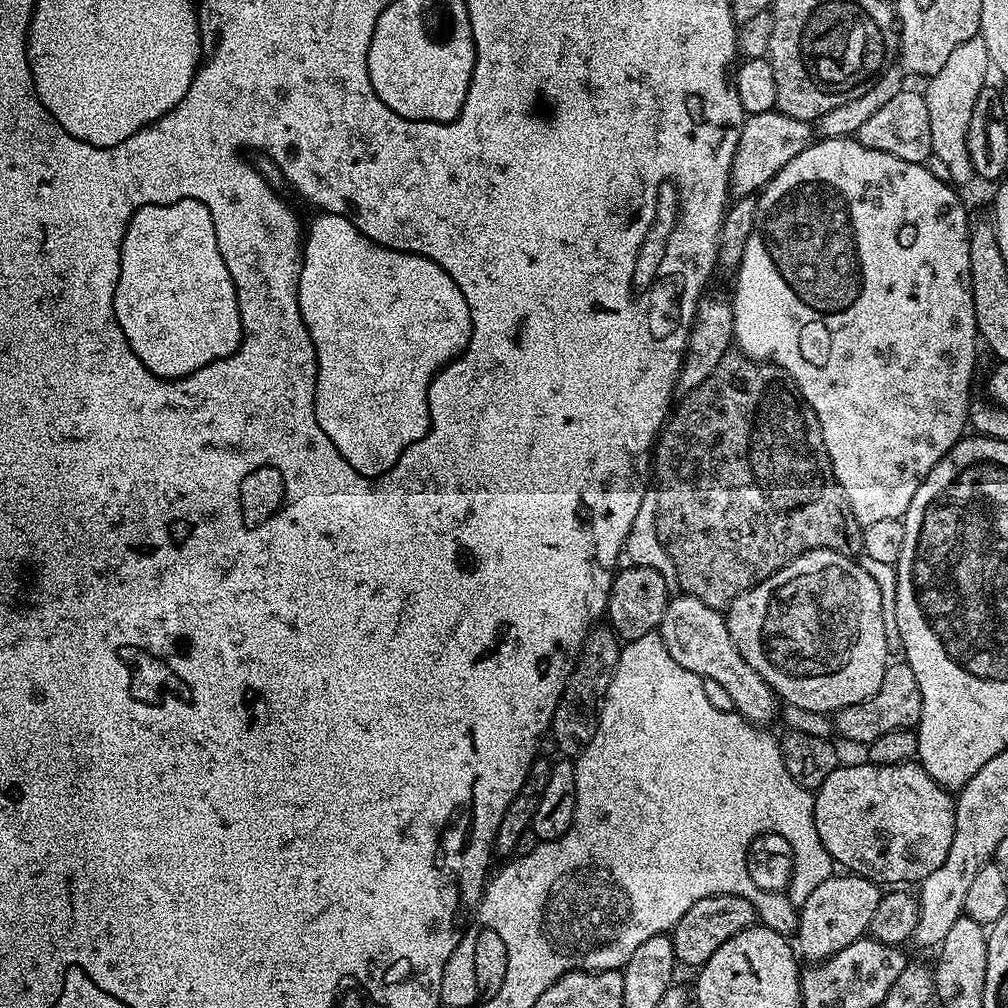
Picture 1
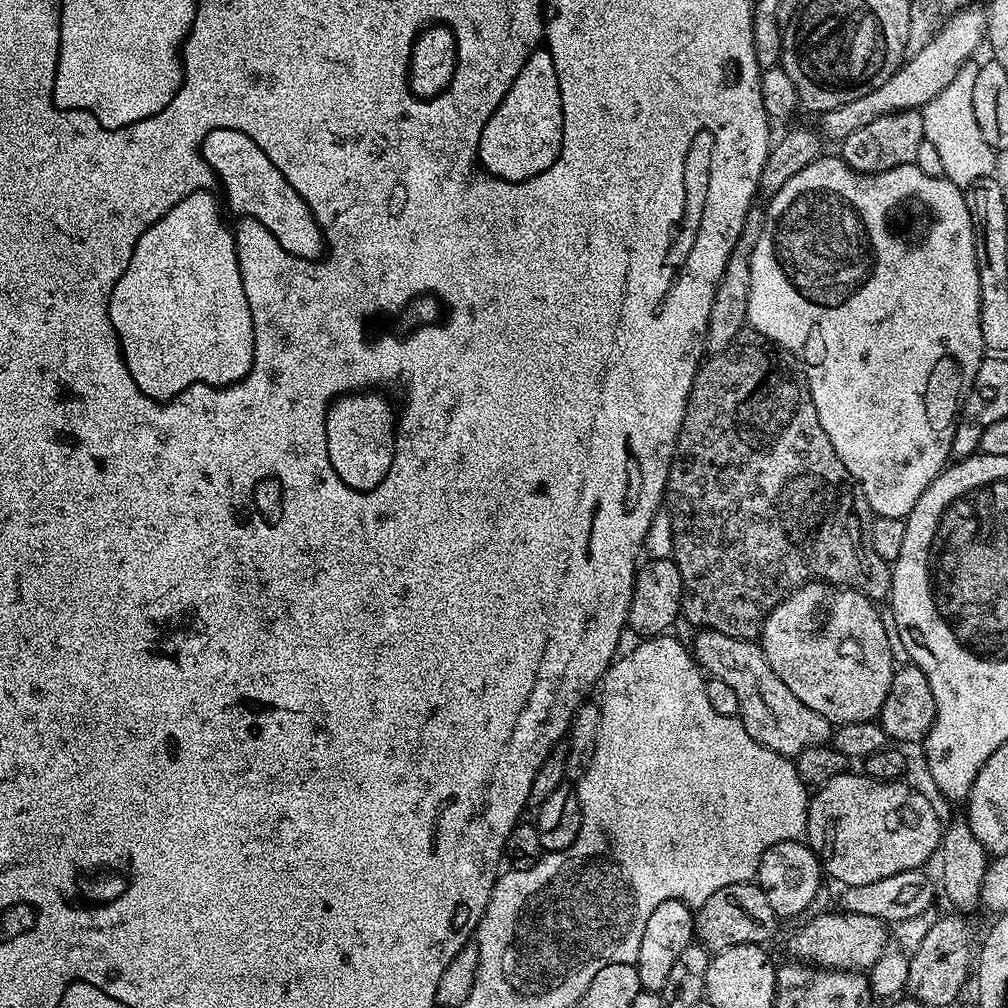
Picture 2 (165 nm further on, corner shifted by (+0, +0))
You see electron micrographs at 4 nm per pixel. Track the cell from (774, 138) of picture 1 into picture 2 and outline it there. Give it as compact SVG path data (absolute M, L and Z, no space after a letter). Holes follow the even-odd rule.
M983 7L962 8L953 16L956 16L953 20L945 19L934 38L926 42L924 49L901 64L893 76L886 78L886 82L878 86L878 90L870 90L870 94L862 94L862 98L854 98L854 102L846 102L846 106L838 106L823 113L819 117L819 131L827 139L829 136L835 142L842 142L850 138L850 134L862 130L862 126L882 118L884 114L905 112L911 108L920 110L931 100L938 98L938 94L942 94L942 90L946 90L946 86L954 82L954 74L958 74L958 70L962 70L962 66L973 59L972 55L979 50L980 43L985 43L988 31L988 18Z

